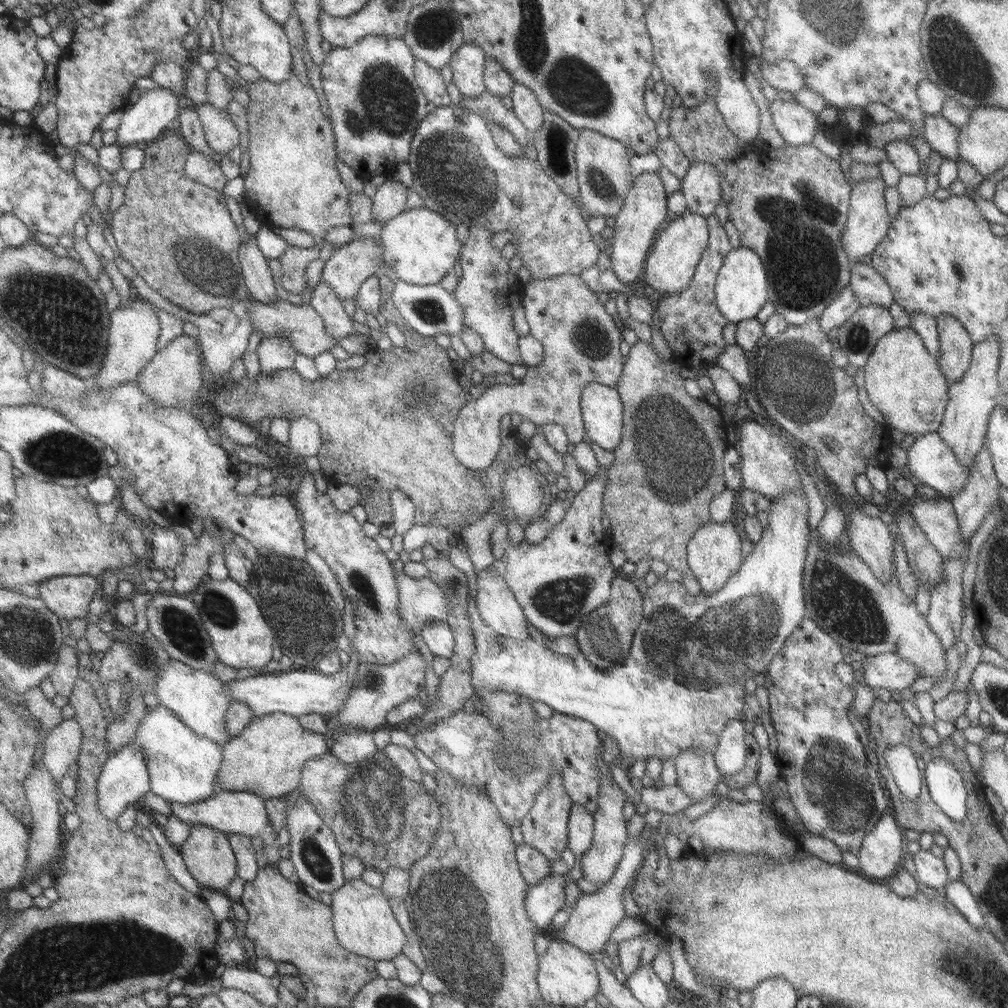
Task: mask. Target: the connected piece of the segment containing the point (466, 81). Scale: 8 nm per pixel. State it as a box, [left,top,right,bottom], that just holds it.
[449,43,486,98]

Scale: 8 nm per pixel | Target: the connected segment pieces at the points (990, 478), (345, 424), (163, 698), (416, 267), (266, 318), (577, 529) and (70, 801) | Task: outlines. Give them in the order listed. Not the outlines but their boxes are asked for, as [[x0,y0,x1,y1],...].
[[949,447,1001,540],[210,273,532,541],[155,659,233,746],[379,206,463,285],[251,300,339,360],[488,468,617,638],[42,717,83,813]]

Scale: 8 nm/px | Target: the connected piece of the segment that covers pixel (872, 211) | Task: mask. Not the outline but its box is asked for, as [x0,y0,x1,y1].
[840,176,891,263]

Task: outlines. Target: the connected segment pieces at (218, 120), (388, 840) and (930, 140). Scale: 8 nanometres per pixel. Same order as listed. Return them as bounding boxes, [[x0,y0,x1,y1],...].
[[196,103,241,154],[299,749,442,871],[923,114,957,162]]

